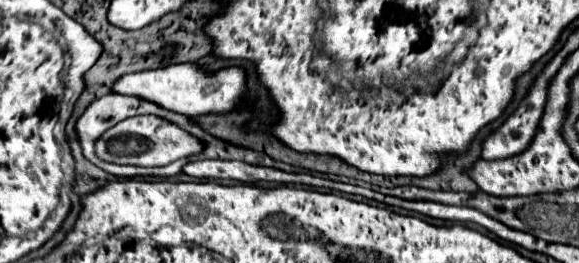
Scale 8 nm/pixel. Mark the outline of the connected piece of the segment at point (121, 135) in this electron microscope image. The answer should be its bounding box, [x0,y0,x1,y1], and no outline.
[95,115,203,167]

